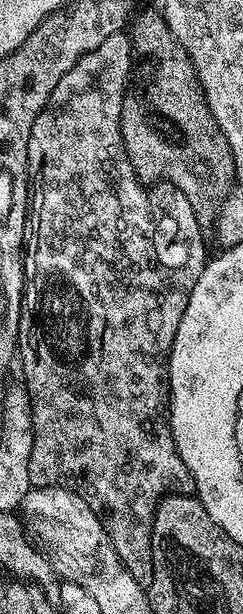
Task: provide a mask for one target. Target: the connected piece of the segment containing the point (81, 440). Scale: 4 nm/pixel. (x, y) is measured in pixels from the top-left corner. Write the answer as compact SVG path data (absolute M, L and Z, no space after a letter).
M118 33L107 37L107 41L103 41L103 45L99 45L95 49L91 49L78 63L72 67L67 73L63 73L63 77L59 81L59 85L55 85L55 89L51 93L51 97L47 101L47 105L35 117L35 125L31 125L31 137L27 145L27 153L29 154L29 166L39 173L39 201L34 200L31 205L31 214L27 219L27 247L28 251L25 260L25 294L23 296L23 314L21 316L21 328L17 334L17 355L19 361L21 359L21 371L25 387L29 391L29 404L31 405L31 413L33 414L33 444L31 445L31 461L29 462L29 481L33 487L55 487L58 485L77 485L73 483L82 483L84 488L84 496L87 505L91 505L91 509L99 517L99 521L103 525L103 529L107 533L107 537L111 541L111 545L115 545L115 553L119 553L119 557L123 561L123 565L131 573L131 577L135 577L135 581L139 581L139 585L148 588L153 580L153 554L151 553L151 533L153 532L153 522L155 521L155 513L157 506L166 495L193 495L195 488L193 478L187 469L187 465L183 461L183 457L179 457L177 446L173 440L173 431L169 427L169 354L173 348L175 341L175 333L179 329L179 321L183 321L183 313L187 309L187 301L189 295L195 289L195 285L199 281L199 277L203 273L207 262L207 254L205 255L205 234L202 230L202 224L199 215L195 213L192 205L187 201L176 201L177 197L173 190L174 184L164 181L157 187L157 199L143 187L136 173L136 164L126 151L126 143L121 139L121 110L123 109L123 101L127 94L127 88L131 83L131 72L135 67L135 52L130 36L125 33Z

